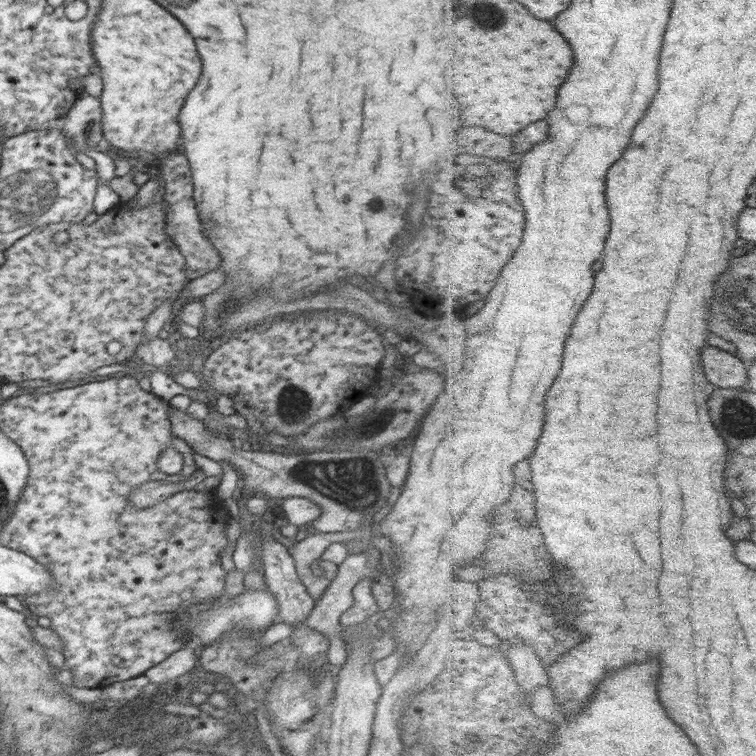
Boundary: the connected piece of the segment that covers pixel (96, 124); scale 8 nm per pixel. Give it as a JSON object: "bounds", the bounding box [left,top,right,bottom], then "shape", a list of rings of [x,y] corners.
{"bounds":[59,95,103,153],"shape":[[[91,95],[82,96],[75,101],[66,116],[60,122],[59,129],[70,140],[69,150],[85,153],[95,149],[103,138],[101,125],[102,111],[99,97]]]}

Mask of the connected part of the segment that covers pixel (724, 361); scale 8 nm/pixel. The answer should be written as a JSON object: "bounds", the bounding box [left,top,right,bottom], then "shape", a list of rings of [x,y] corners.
{"bounds":[703,345,750,388],"shape":[[[709,345],[703,351],[703,363],[707,377],[717,387],[747,388],[750,383],[749,364],[732,352]]]}

